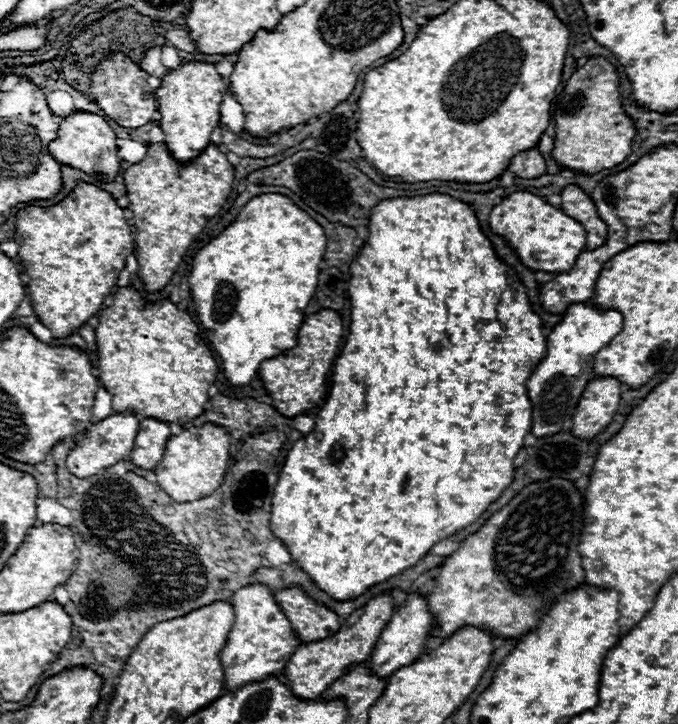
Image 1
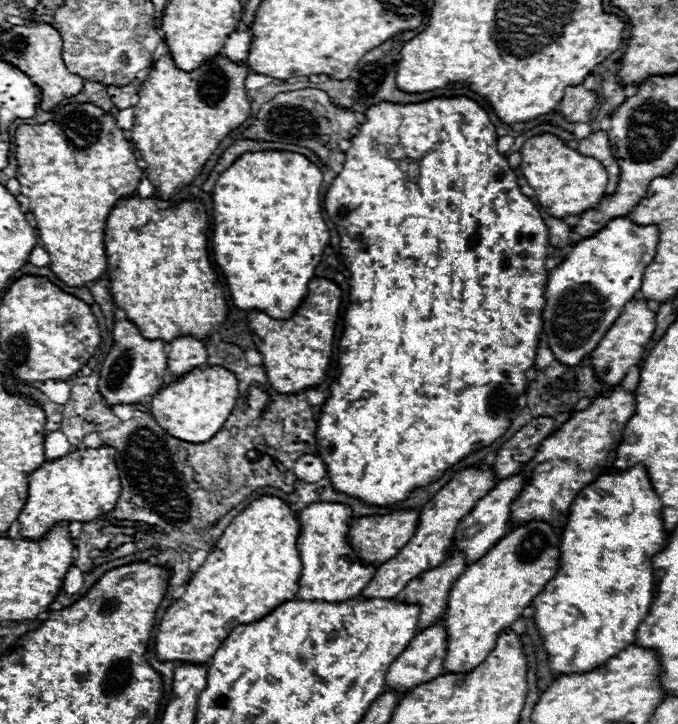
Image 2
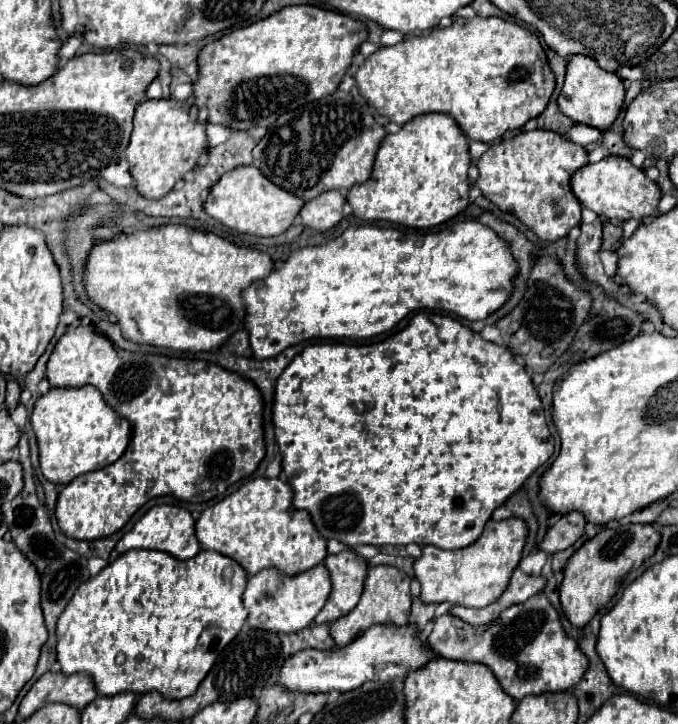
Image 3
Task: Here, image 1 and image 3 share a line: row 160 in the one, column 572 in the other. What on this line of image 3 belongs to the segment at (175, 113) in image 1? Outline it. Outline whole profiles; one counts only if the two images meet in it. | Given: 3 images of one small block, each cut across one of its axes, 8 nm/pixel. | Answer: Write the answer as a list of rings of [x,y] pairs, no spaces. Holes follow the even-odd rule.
[[[606,156],[596,164],[586,164],[572,178],[572,192],[580,200],[584,208],[594,210],[598,216],[604,216],[614,222],[626,222],[630,218],[644,220],[658,210],[660,202],[660,186],[652,182],[642,168],[632,166],[628,158]]]

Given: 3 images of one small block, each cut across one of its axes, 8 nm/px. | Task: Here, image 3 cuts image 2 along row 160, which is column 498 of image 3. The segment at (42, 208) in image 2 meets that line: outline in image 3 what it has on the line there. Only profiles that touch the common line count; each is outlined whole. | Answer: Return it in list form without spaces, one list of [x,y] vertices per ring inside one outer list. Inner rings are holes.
[[[454,18],[454,24],[450,28],[438,28],[438,30],[432,30],[428,36],[410,36],[408,40],[396,44],[396,46],[384,46],[380,50],[376,50],[370,58],[366,58],[366,62],[358,68],[358,72],[354,74],[356,82],[358,82],[358,88],[360,88],[360,94],[368,100],[370,106],[374,106],[382,116],[386,116],[390,122],[396,122],[396,124],[406,124],[410,122],[414,116],[420,116],[420,114],[428,114],[428,112],[444,112],[444,114],[450,114],[458,124],[460,128],[466,132],[466,136],[470,136],[472,140],[480,140],[480,142],[486,142],[486,144],[492,144],[496,138],[504,136],[506,132],[514,132],[514,130],[520,130],[528,120],[540,116],[548,102],[550,102],[550,96],[556,88],[556,76],[554,72],[550,70],[548,66],[548,60],[546,60],[546,54],[544,54],[544,48],[540,46],[538,42],[538,36],[526,28],[522,28],[520,24],[516,22],[508,22],[508,20],[502,20],[502,18],[470,18],[470,20],[464,20],[464,18]]]

